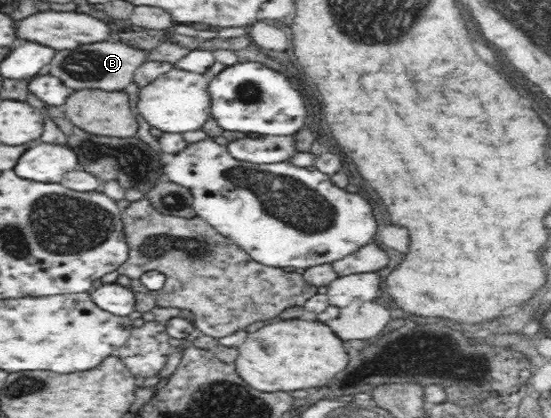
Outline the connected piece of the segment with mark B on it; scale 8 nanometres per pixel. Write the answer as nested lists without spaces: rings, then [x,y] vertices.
[[[93,43],[83,45],[73,51],[59,51],[47,65],[46,72],[61,79],[71,89],[105,89],[105,91],[123,91],[133,79],[135,69],[146,61],[147,51],[127,47],[125,43]]]

